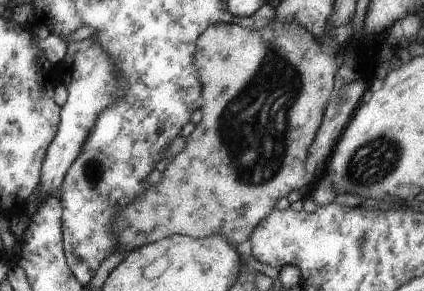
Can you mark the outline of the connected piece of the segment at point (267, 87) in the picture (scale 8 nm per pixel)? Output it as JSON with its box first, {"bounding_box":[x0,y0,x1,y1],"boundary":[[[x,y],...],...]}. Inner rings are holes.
{"bounding_box":[114,18,340,255],"boundary":[[[278,18],[271,20],[271,23],[262,28],[262,30],[252,33],[250,30],[240,25],[231,25],[228,23],[218,23],[210,25],[204,33],[201,34],[200,40],[197,42],[197,58],[198,74],[201,74],[201,83],[204,87],[204,105],[202,105],[202,121],[196,125],[195,130],[185,138],[185,147],[180,154],[172,158],[172,162],[166,169],[161,172],[161,179],[149,186],[149,189],[136,197],[124,210],[117,216],[114,221],[115,234],[118,237],[117,250],[121,254],[126,255],[134,249],[140,248],[163,238],[172,235],[188,235],[194,238],[206,238],[212,235],[225,236],[230,244],[237,246],[240,242],[248,240],[253,230],[273,212],[274,204],[288,196],[292,190],[300,190],[308,184],[306,178],[306,158],[309,158],[309,150],[312,148],[314,137],[317,136],[318,129],[322,124],[322,112],[329,104],[328,100],[332,90],[334,90],[334,76],[340,64],[336,64],[336,55],[330,54],[309,31],[298,25],[290,25],[282,23]]]}

